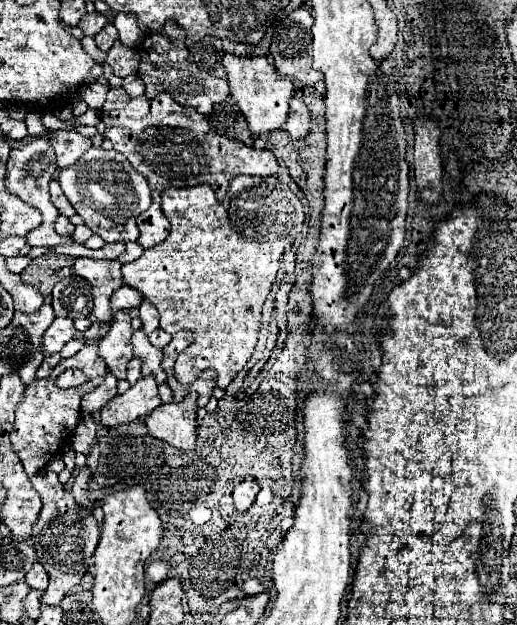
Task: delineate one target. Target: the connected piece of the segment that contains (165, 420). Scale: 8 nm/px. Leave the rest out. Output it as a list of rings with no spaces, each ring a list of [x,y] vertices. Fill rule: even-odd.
[[[188,393],[180,403],[164,403],[156,407],[146,427],[156,437],[178,449],[194,449],[196,445],[196,395]]]

